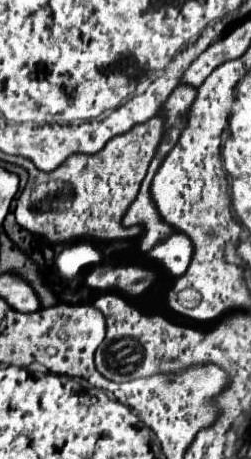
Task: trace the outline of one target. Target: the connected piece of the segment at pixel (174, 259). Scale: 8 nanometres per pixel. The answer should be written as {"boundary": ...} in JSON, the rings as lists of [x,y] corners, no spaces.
{"boundary":[[[170,235],[166,241],[158,243],[148,257],[162,263],[162,267],[178,277],[186,273],[186,267],[190,265],[190,255],[194,255],[194,245],[190,243],[190,239],[186,239],[186,235]]]}

